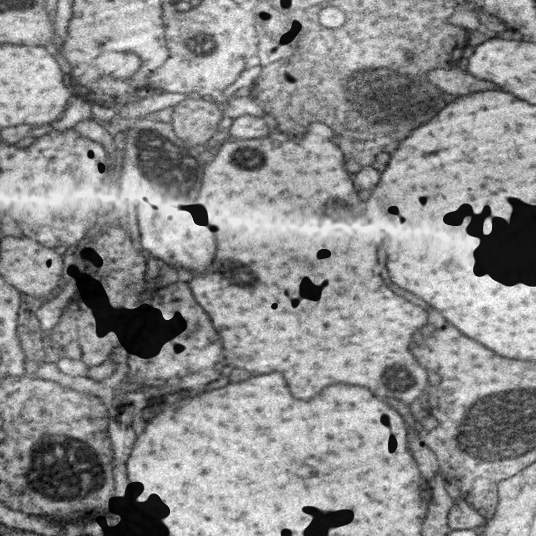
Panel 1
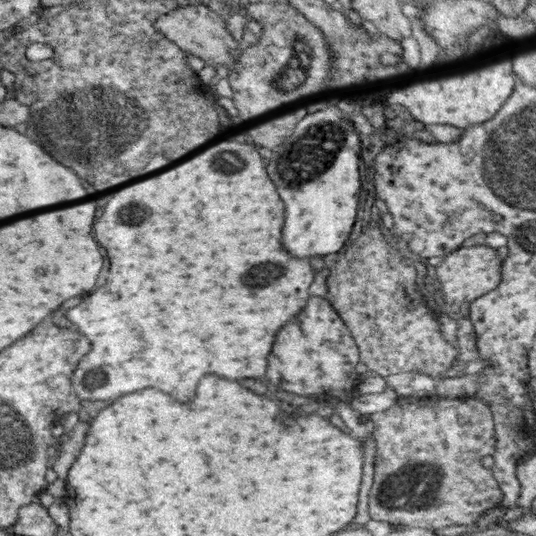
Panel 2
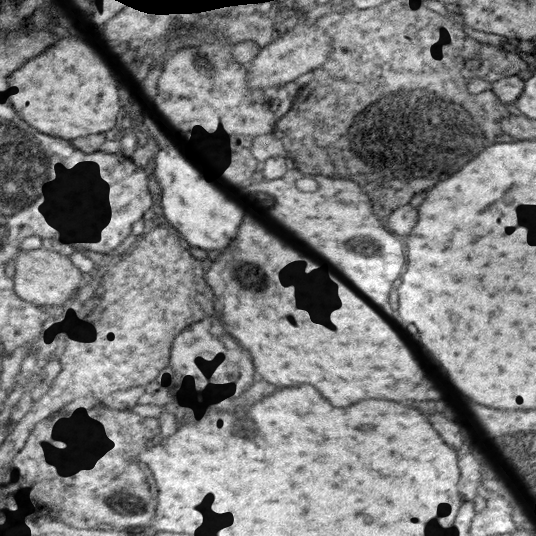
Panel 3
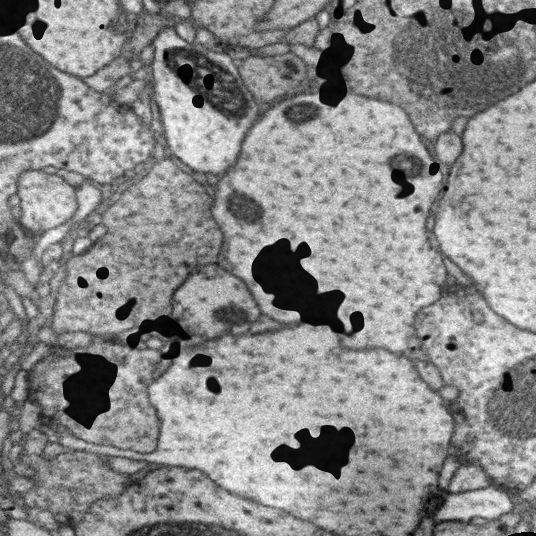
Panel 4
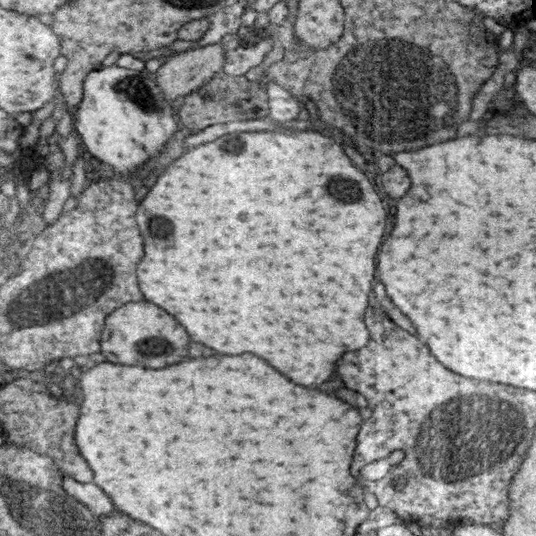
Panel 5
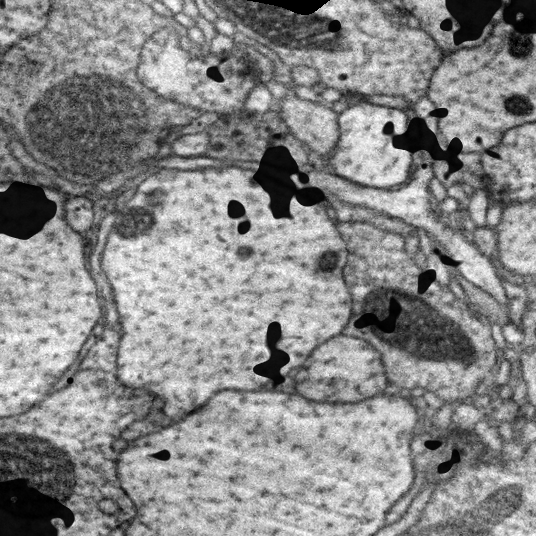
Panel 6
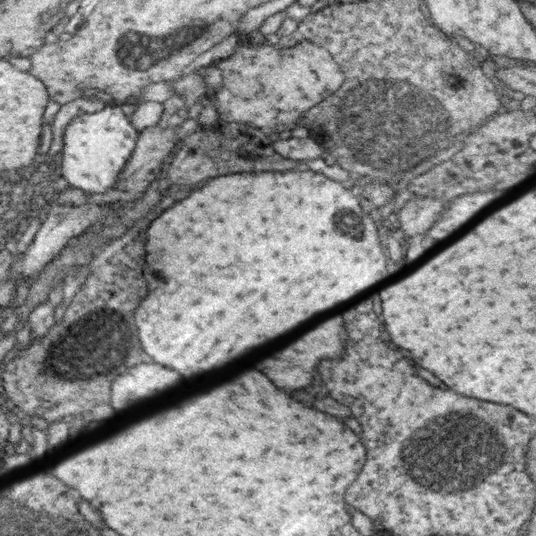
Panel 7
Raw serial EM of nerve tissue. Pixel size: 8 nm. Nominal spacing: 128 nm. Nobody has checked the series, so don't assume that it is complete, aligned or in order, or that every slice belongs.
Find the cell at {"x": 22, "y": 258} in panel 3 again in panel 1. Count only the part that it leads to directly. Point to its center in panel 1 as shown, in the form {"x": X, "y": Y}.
{"x": 33, "y": 271}

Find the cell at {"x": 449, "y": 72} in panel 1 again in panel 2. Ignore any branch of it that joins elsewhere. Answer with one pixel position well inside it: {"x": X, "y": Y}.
{"x": 11, "y": 112}

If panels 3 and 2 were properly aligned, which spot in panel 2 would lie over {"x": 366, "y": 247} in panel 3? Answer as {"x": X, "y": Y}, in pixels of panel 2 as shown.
{"x": 134, "y": 212}

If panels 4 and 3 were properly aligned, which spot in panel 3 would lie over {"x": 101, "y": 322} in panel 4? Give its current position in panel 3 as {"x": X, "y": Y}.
{"x": 89, "y": 391}

